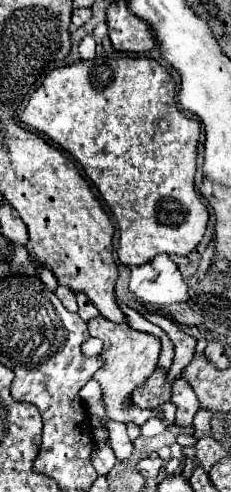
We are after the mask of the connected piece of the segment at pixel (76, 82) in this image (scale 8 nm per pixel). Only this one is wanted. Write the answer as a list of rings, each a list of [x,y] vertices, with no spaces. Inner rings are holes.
[[[95,57],[91,61],[57,67],[31,95],[19,119],[69,151],[101,191],[121,231],[117,255],[123,265],[143,265],[159,253],[189,255],[199,245],[209,219],[207,207],[193,187],[201,129],[195,119],[177,111],[175,81],[155,59]]]

